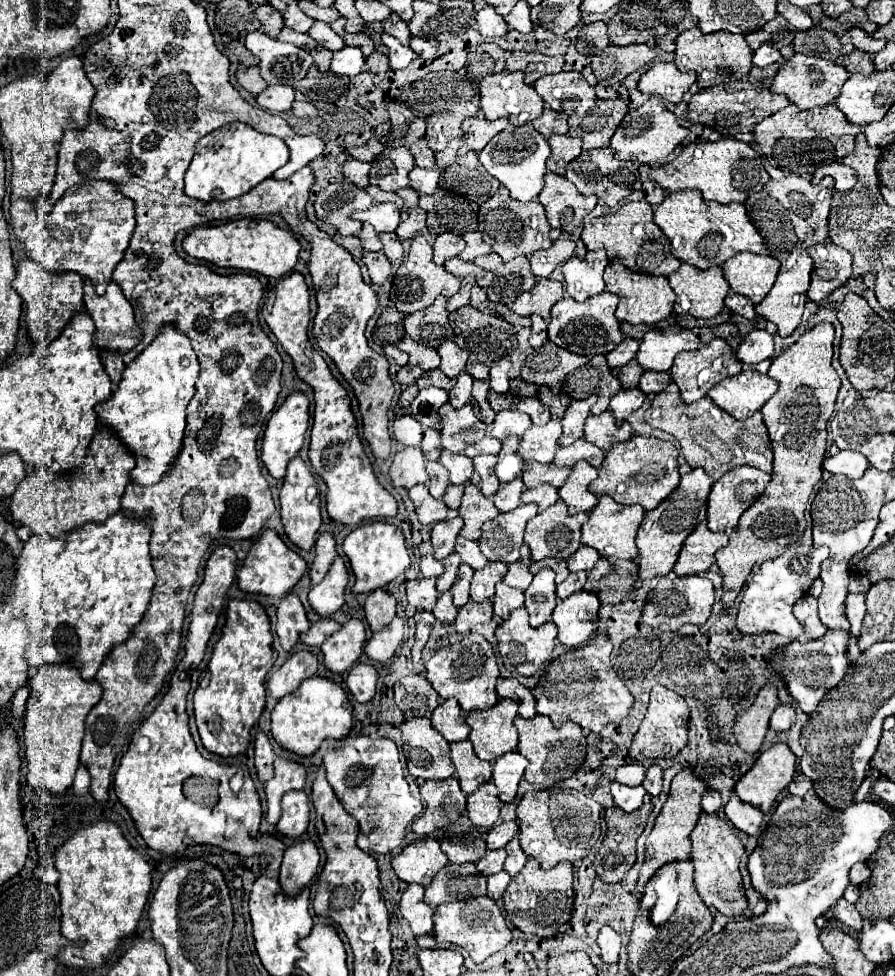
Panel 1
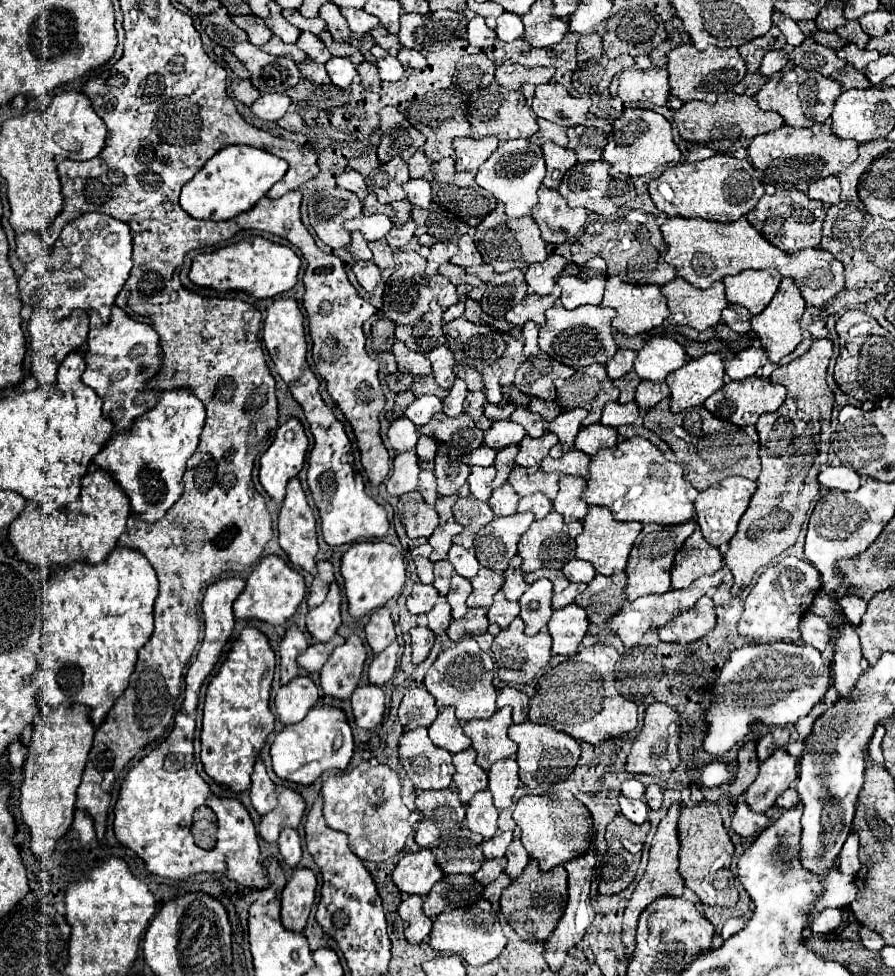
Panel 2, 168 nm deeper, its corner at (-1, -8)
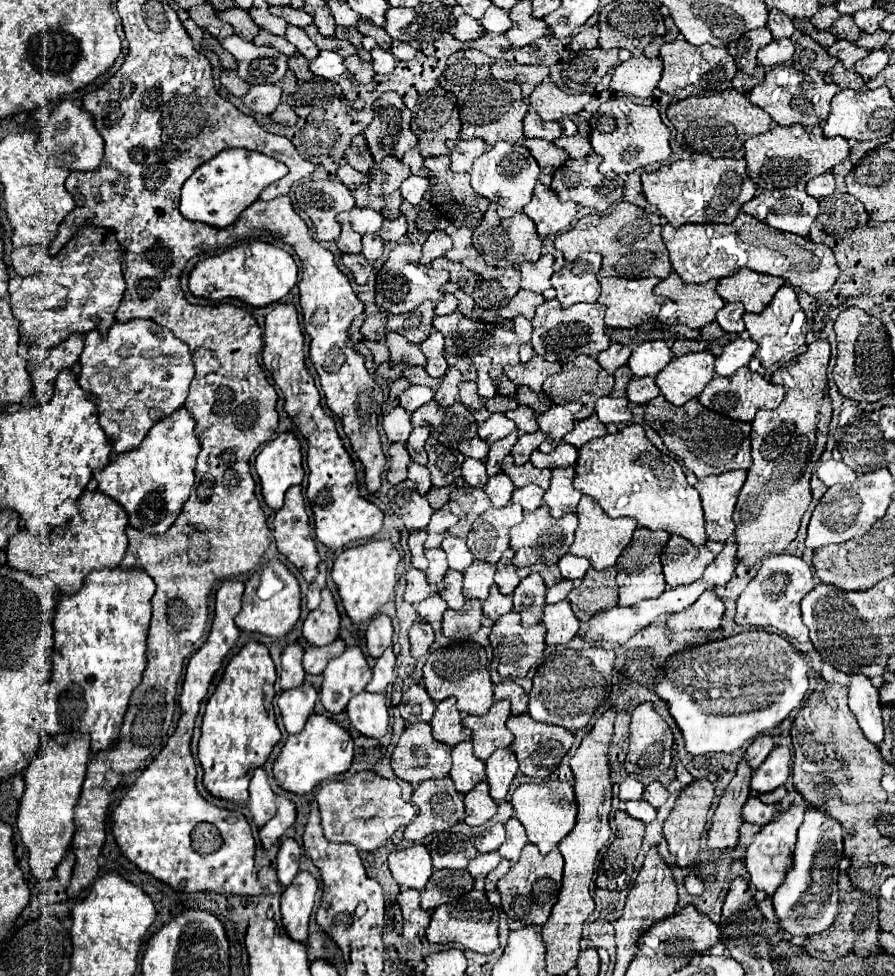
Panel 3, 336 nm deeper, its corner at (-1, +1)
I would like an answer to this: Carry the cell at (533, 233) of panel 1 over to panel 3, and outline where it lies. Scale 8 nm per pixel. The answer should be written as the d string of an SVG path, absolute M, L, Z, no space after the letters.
M493 202L473 232L473 244L489 266L519 266L523 262L535 262L541 256L541 238L535 230L533 220L523 212L511 218L497 218Z

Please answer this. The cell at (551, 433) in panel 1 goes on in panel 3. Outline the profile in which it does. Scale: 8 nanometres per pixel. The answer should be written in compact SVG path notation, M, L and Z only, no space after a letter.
M541 430L535 432L535 434L523 434L523 436L517 440L517 444L513 446L513 450L511 450L511 454L513 454L513 458L515 458L515 464L517 464L517 466L523 466L525 462L529 462L531 452L537 450L539 444L541 444L545 438L549 438L549 434L547 434L547 432L541 432Z

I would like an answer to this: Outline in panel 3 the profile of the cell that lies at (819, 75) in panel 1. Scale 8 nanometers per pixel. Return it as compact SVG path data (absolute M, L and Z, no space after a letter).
M775 66L765 74L765 80L757 84L749 92L749 100L771 114L771 118L781 126L803 124L813 126L821 124L829 116L829 102L837 94L837 84L827 84L823 76L809 68L809 70L795 70L793 66Z

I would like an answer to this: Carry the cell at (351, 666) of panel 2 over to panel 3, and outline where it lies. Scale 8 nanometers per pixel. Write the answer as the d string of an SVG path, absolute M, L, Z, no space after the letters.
M349 646L341 656L333 658L323 670L321 702L323 706L337 714L343 712L347 702L371 680L371 668L359 646Z

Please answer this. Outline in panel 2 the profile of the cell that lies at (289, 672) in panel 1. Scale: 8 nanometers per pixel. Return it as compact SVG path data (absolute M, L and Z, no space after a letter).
M295 677L289 685L281 687L275 697L275 709L283 725L293 725L305 717L305 713L317 705L319 691L311 677Z

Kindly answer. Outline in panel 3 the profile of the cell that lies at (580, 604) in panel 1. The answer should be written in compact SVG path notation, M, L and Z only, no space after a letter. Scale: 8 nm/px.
M561 600L557 604L547 604L543 614L543 624L547 628L545 642L547 646L567 644L575 638L579 630L579 618L573 614L571 604L567 600Z

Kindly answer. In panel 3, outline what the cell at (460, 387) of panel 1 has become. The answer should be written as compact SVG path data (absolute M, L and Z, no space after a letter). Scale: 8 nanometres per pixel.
M449 368L447 374L443 376L441 386L435 390L435 400L441 406L451 406L459 400L459 382L461 382L461 372L455 368Z

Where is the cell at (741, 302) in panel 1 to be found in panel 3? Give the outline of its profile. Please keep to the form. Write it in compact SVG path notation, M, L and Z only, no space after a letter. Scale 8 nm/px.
M727 302L719 312L717 312L717 322L725 332L743 332L745 324L743 324L743 314L745 308L741 302Z

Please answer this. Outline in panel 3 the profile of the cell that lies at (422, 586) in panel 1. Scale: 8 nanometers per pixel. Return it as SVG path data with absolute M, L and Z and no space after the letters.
M409 568L407 574L407 588L405 588L405 600L409 604L419 604L421 600L437 594L437 586L431 586L425 578L425 574L417 568Z

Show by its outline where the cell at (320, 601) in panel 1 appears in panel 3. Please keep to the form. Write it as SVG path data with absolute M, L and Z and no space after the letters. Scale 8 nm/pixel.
M327 586L321 590L321 598L321 606L309 612L303 622L303 636L313 646L325 646L339 636L339 612L335 598Z

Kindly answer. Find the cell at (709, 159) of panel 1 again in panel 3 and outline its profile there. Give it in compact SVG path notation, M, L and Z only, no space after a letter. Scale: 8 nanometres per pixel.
M693 154L687 160L675 160L651 174L641 174L641 182L647 202L673 226L687 222L729 224L757 190L755 182L749 180L747 162L743 158L713 158L711 154Z

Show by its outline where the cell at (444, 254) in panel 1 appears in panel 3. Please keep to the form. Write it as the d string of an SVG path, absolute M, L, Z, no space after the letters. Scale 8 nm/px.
M437 230L437 232L431 232L431 236L427 238L427 242L423 244L423 256L421 256L421 264L423 266L427 266L427 264L431 264L435 258L439 258L439 256L445 256L445 252L451 248L451 238L445 234L445 232L441 232L441 230Z

